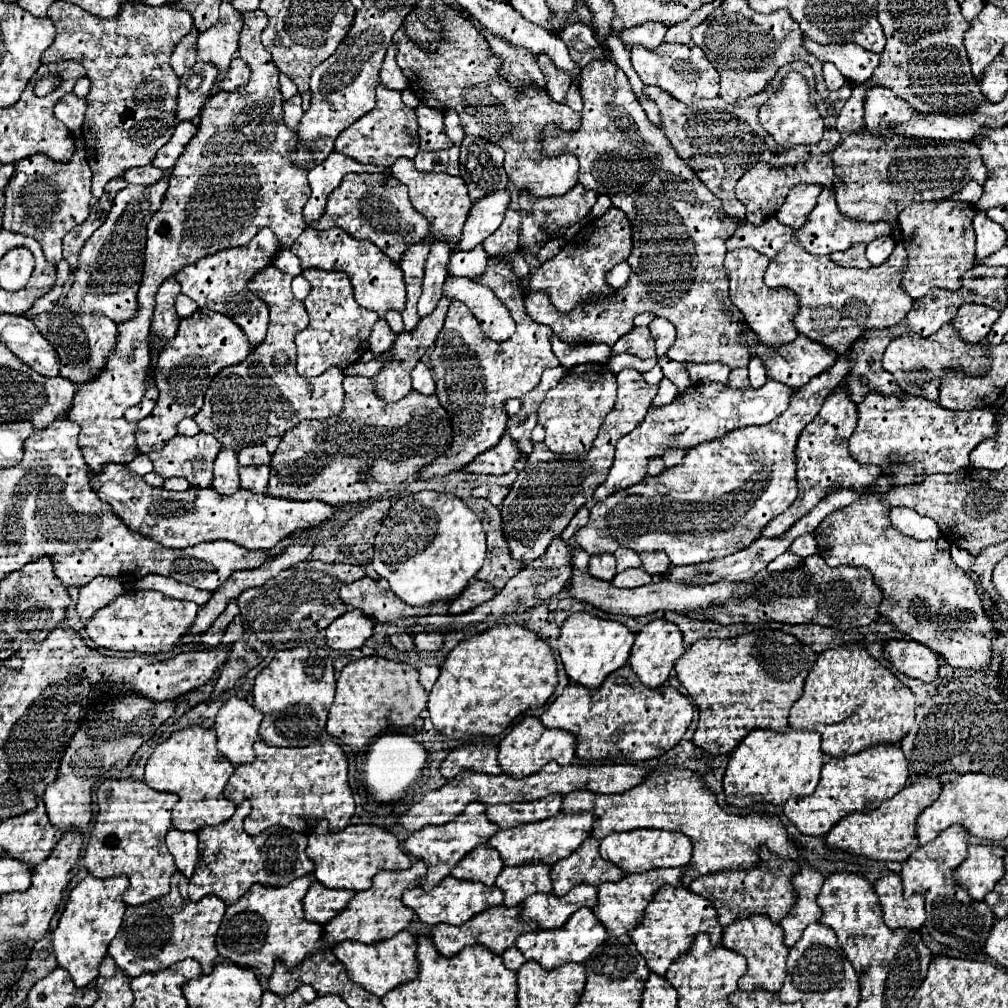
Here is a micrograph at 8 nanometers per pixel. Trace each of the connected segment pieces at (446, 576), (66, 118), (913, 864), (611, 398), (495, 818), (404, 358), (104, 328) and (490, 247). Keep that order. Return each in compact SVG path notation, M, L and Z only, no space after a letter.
M421 491L407 497L397 499L387 517L381 523L379 533L373 543L373 559L371 565L375 573L389 583L389 589L407 605L421 607L437 601L453 601L461 595L461 591L469 585L469 579L477 575L485 561L485 531L477 515L459 499L449 493L437 491Z
M67 95L65 99L61 99L55 105L55 115L57 119L61 119L69 131L79 131L81 123L83 123L83 115L87 109L87 99L85 97L77 97L77 95Z
M957 825L941 831L935 841L919 847L903 863L901 881L905 897L911 897L915 893L925 897L925 911L927 911L925 929L929 931L929 935L951 949L957 949L965 955L975 955L983 951L985 939L993 929L995 915L983 901L973 901L967 889L961 887L953 877L955 869L967 859L967 837L969 835L965 833L965 829Z
M583 363L569 369L555 389L549 389L539 405L539 423L545 427L545 445L553 453L585 453L591 449L605 415L613 409L617 395L615 373L603 363Z
M549 795L539 801L531 803L509 803L509 805L493 805L487 807L485 815L491 823L499 825L501 829L511 829L523 823L537 823L549 819L561 811L561 795Z
M441 297L441 301L437 303L435 311L433 311L429 317L421 319L413 331L403 331L401 335L397 335L393 347L387 351L387 355L391 355L391 361L393 361L393 363L387 363L387 365L373 377L375 393L377 393L381 399L385 399L385 401L389 401L389 403L391 403L391 401L399 401L401 397L405 397L405 395L411 391L411 371L413 371L413 367L419 363L419 359L423 357L423 353L435 343L435 339L437 339L437 335L439 335L443 323L445 323L445 315L447 315L447 307L449 307L449 305L451 305L451 299L449 299L449 297Z
M57 305L53 311L33 317L33 323L39 329L39 333L43 329L47 341L59 353L59 357L61 357L61 377L69 379L75 385L81 385L81 383L87 383L87 381L95 379L101 373L101 369L105 367L105 359L107 359L109 351L113 351L113 347L115 347L117 327L105 315L97 315L97 313L73 315L73 311L69 311L67 307Z
M507 209L501 227L483 241L485 251L489 255L501 255L501 253L517 251L519 249L519 243L517 243L519 227L521 227L521 215L513 209Z

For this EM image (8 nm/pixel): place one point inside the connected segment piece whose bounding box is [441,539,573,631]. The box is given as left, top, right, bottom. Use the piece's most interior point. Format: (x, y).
(545, 577)

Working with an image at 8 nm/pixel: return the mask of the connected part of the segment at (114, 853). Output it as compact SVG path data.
M133 779L105 781L97 789L99 813L85 847L83 863L87 871L99 879L127 875L127 905L139 905L169 893L169 877L177 871L177 867L165 845L165 835L171 829L171 809L175 803L177 795L153 791L143 781Z

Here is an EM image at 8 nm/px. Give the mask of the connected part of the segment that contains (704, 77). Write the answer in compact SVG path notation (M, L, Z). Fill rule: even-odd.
M661 43L657 49L645 49L643 45L631 47L631 65L645 85L657 85L669 91L681 103L695 103L699 99L713 99L719 93L719 75L709 63L705 53L695 43Z

